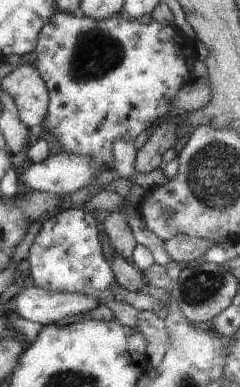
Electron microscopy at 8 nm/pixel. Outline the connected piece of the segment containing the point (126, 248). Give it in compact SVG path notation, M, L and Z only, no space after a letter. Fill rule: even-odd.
M113 212L104 220L105 233L115 253L123 257L127 262L132 262L132 253L137 243L133 237L131 227L127 225L127 218L124 212Z

